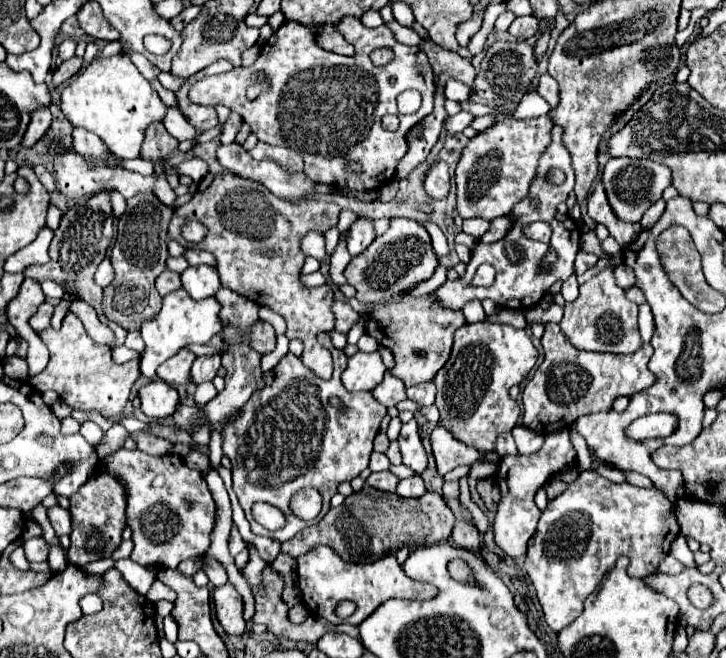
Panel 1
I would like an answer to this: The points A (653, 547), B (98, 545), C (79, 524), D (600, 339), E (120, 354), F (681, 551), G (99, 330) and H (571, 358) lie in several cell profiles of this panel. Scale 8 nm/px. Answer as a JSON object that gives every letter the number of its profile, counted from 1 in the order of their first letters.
{"A":1,"B":2,"C":2,"D":3,"E":4,"F":5,"G":6,"H":7}

